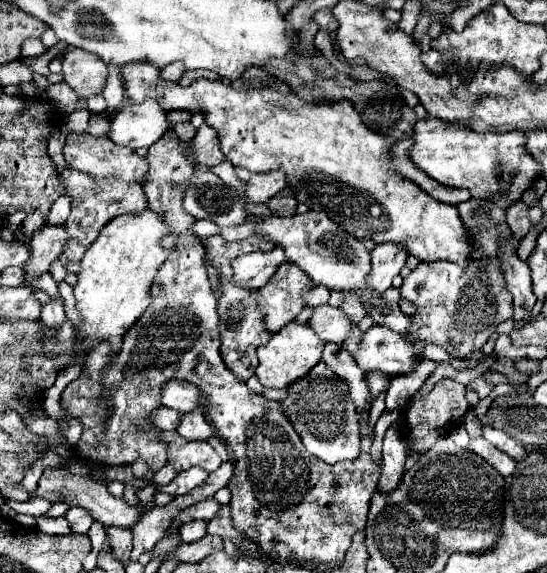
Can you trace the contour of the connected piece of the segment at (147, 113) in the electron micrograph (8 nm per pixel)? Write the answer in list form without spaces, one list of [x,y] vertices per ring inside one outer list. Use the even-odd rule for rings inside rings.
[[[146,100],[114,114],[114,118],[110,118],[106,138],[114,140],[114,144],[136,150],[152,146],[166,130],[166,112],[156,100]]]

